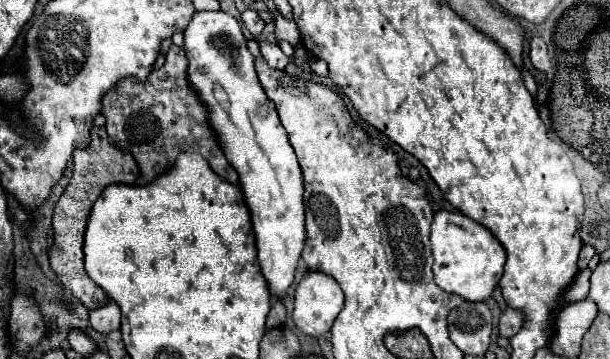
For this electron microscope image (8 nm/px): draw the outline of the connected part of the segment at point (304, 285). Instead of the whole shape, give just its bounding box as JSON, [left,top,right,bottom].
[293,270,343,336]

